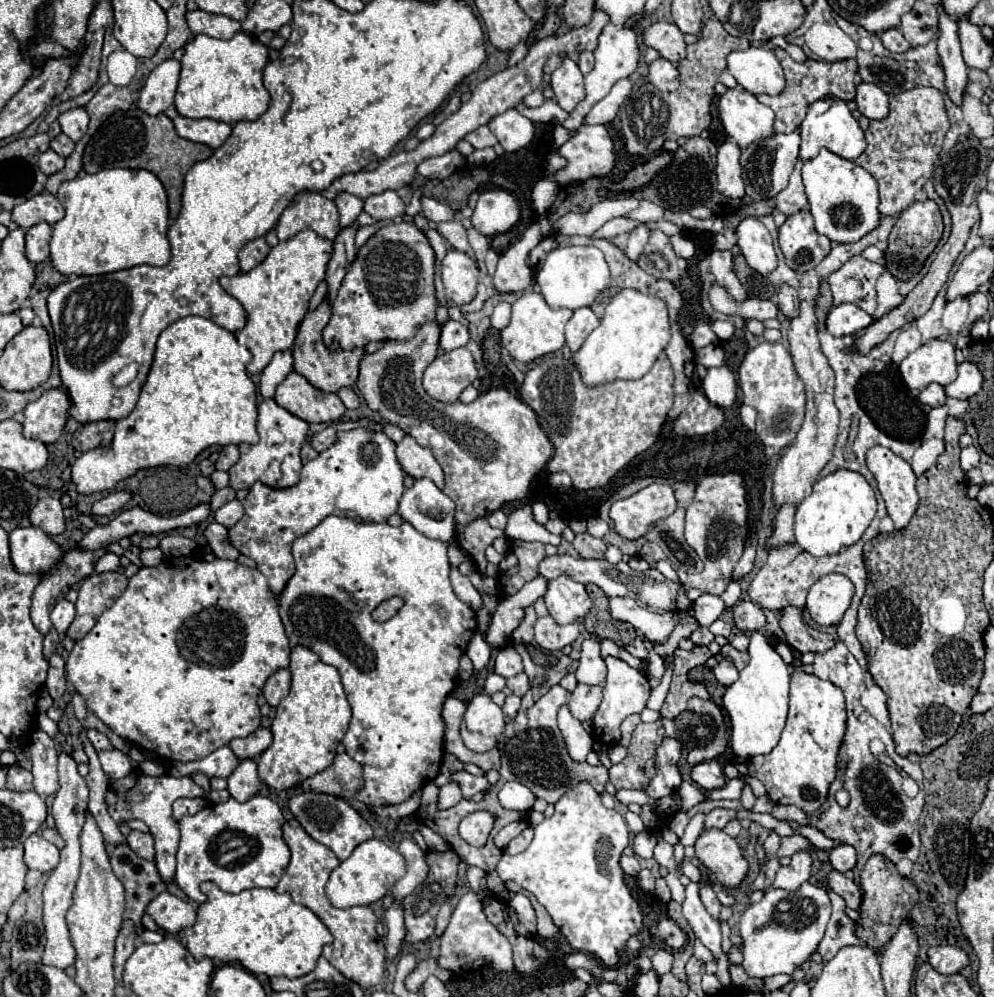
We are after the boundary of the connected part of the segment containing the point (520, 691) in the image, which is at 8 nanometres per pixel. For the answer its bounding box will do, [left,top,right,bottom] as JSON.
[506,673,528,697]

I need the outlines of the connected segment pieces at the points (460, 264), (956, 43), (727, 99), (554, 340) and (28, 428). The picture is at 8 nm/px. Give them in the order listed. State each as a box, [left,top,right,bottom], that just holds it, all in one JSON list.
[[440,249,478,305],[938,3,968,105],[718,87,774,149],[500,291,572,363],[24,389,70,443]]

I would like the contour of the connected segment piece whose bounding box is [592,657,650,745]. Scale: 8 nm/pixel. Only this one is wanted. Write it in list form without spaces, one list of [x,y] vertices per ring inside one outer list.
[[[606,657],[604,659],[608,665],[608,677],[604,683],[604,699],[592,719],[594,723],[594,735],[596,739],[600,739],[606,745],[614,745],[620,739],[620,723],[632,715],[632,713],[640,713],[646,707],[646,701],[650,697],[650,685],[648,679],[642,671],[632,669],[630,665],[626,665],[624,661],[616,659],[616,657]]]

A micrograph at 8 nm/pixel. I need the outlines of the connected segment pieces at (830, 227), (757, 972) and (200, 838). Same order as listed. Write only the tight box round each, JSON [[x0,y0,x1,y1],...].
[[802,149,878,243],[740,883,830,979],[174,795,290,905]]

